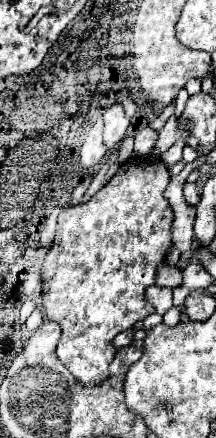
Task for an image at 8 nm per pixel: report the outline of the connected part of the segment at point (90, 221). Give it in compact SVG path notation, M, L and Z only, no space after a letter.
M136 156L136 158L130 158L128 162L124 162L120 166L120 170L110 178L110 182L98 192L92 196L90 202L82 204L82 206L74 206L74 208L68 208L64 210L60 216L58 216L58 230L56 230L56 240L52 244L52 248L48 250L46 258L44 258L44 264L42 264L42 308L44 308L44 314L48 320L52 322L58 322L60 328L62 328L62 338L60 338L60 344L58 344L58 360L76 376L76 380L80 380L82 384L102 384L106 378L108 378L108 366L112 362L112 356L116 356L116 348L112 346L112 340L116 334L132 328L138 320L144 320L146 316L150 316L154 312L154 306L146 302L146 288L156 284L156 272L158 268L166 262L166 252L170 250L172 246L172 220L174 220L174 214L172 214L172 208L168 204L168 200L164 198L164 190L168 186L168 180L170 180L170 174L168 174L168 168L166 164L160 160L160 158L152 158L152 156Z

